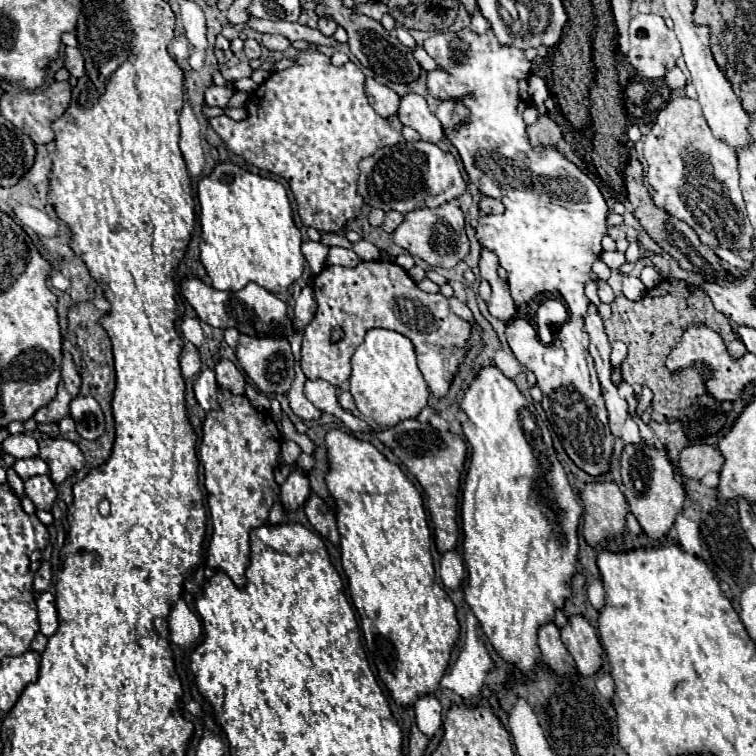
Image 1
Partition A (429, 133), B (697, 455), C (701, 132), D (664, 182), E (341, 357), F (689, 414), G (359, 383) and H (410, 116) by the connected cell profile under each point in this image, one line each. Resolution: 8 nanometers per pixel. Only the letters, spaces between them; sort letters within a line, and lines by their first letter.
A H
B
C D
E
F
G

